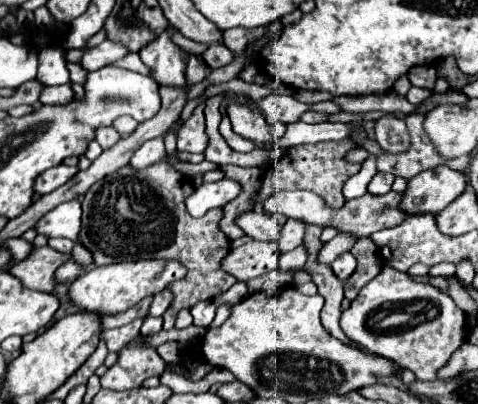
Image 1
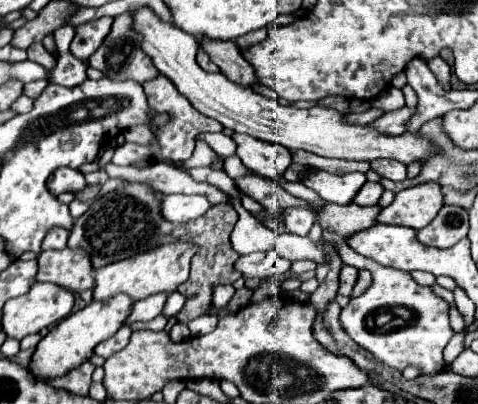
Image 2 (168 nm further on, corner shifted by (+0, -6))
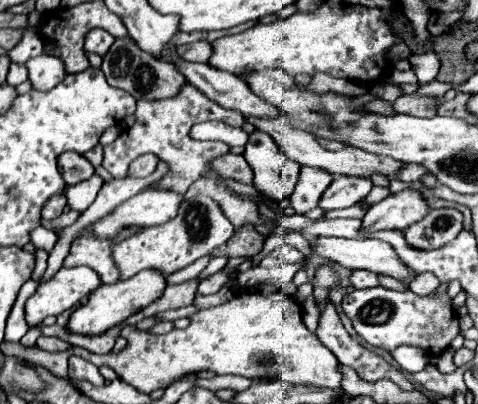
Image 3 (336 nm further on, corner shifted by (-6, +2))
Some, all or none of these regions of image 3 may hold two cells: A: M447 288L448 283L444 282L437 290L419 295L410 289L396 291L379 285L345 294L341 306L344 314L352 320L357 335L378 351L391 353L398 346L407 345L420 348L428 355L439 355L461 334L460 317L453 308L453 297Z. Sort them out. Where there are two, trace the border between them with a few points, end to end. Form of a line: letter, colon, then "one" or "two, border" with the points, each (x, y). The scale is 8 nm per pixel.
A: one

